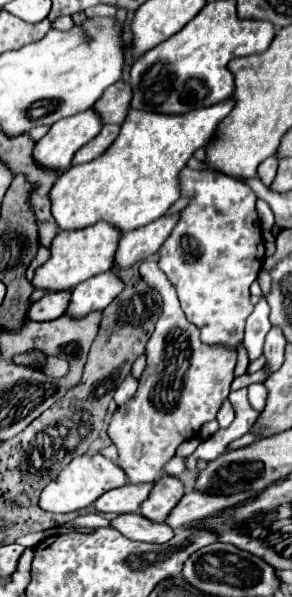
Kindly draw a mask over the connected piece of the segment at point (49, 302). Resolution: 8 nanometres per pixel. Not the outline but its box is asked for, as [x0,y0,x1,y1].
[27,291,69,321]

